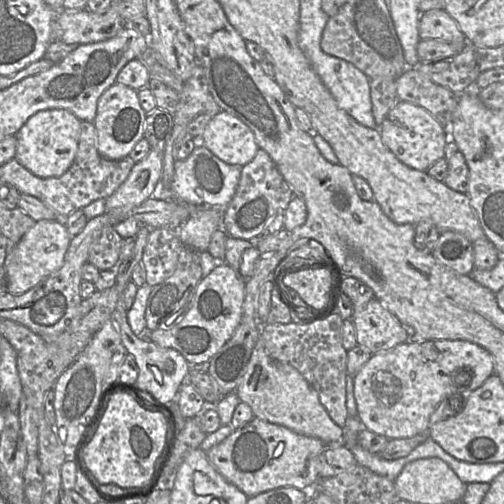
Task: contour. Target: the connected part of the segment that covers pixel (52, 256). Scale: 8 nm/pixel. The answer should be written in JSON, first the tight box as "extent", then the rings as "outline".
{"extent":[5,220,72,295],"outline":[[[40,220],[35,222],[5,258],[7,292],[22,295],[54,273],[64,263],[65,254],[72,237],[62,220]]]}

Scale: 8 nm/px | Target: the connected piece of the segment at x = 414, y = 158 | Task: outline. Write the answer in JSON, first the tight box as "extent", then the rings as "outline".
{"extent":[378,101,450,171],"outline":[[[398,101],[378,129],[383,144],[412,169],[427,171],[438,160],[445,158],[445,146],[450,139],[448,129],[420,106]]]}

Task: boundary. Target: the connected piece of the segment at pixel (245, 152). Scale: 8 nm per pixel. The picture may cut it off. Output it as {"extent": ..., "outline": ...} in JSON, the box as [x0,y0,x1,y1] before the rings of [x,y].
{"extent":[200,111,259,165],"outline":[[[225,111],[211,118],[200,141],[216,157],[231,165],[246,165],[259,150],[251,129]]]}

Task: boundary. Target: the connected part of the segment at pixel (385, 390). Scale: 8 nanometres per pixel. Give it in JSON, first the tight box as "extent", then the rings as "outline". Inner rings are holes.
{"extent":[353,340,493,439],"outline":[[[409,340],[391,349],[372,354],[353,376],[357,417],[368,430],[389,439],[410,438],[417,434],[426,434],[433,422],[433,413],[442,401],[446,401],[458,391],[464,391],[463,396],[466,398],[493,373],[492,355],[476,343],[467,340]],[[463,369],[469,370],[471,379],[467,385],[457,385],[455,376]]]}

